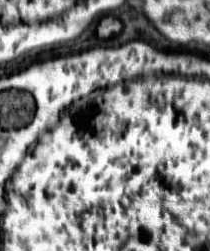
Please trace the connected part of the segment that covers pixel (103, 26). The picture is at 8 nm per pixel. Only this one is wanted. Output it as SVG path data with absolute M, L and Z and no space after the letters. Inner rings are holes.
M104 16L98 22L96 34L98 34L98 38L112 38L112 36L120 34L120 30L122 30L122 22L116 16Z

